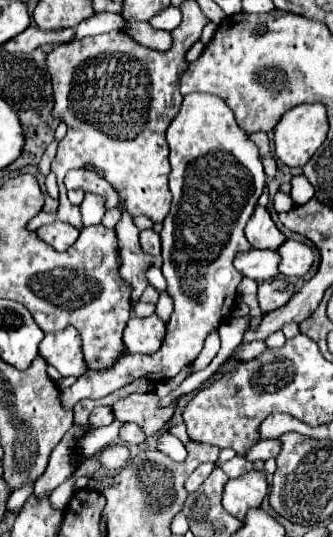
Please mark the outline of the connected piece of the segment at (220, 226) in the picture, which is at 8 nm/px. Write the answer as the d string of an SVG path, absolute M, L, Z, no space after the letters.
M189 93L183 97L181 109L171 121L167 129L167 143L171 149L171 173L169 173L169 189L173 193L171 211L163 221L161 243L163 243L163 275L167 279L167 291L175 301L175 311L167 323L167 337L163 339L159 351L151 355L131 355L125 353L111 371L87 371L81 375L71 387L61 391L63 407L75 407L81 399L101 399L139 377L147 377L151 381L163 381L175 377L187 363L191 363L199 351L203 349L203 341L207 333L225 319L235 305L235 289L243 275L239 275L233 267L235 251L251 249L249 241L243 235L245 223L249 221L253 207L257 205L259 195L265 189L265 173L259 159L257 145L249 141L247 133L239 129L235 123L233 111L211 93Z

